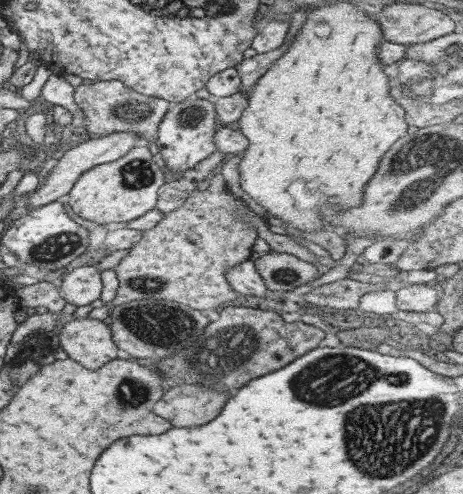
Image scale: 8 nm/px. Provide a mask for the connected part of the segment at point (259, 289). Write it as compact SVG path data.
M247 259L237 262L224 273L227 283L233 291L242 296L252 295L253 297L263 297L267 288L259 274L255 271L254 262Z

